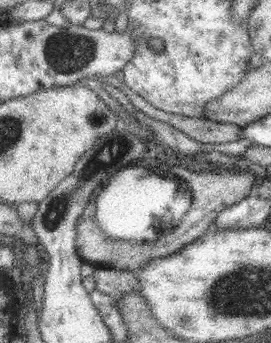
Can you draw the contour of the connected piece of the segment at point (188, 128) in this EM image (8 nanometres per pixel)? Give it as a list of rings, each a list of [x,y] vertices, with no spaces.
[[[128,85],[124,86],[124,88],[126,88],[126,94],[132,98],[131,102],[140,111],[154,119],[167,122],[194,140],[205,144],[206,148],[226,142],[236,142],[243,137],[243,128],[237,124],[216,122],[203,117],[184,116],[183,114],[166,112],[156,108],[154,104],[150,104],[146,98],[140,96],[138,92],[132,90]]]

